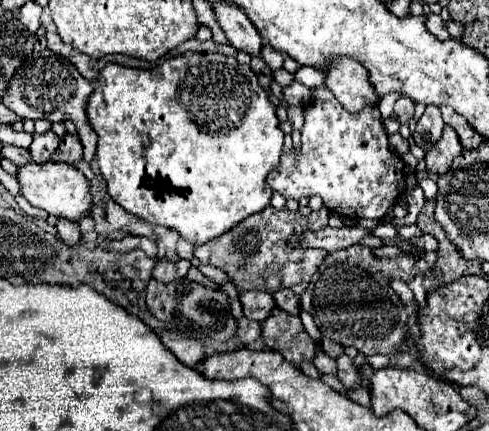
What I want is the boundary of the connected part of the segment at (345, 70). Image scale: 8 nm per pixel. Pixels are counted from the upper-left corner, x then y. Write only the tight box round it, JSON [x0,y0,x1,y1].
[326,60,382,112]

